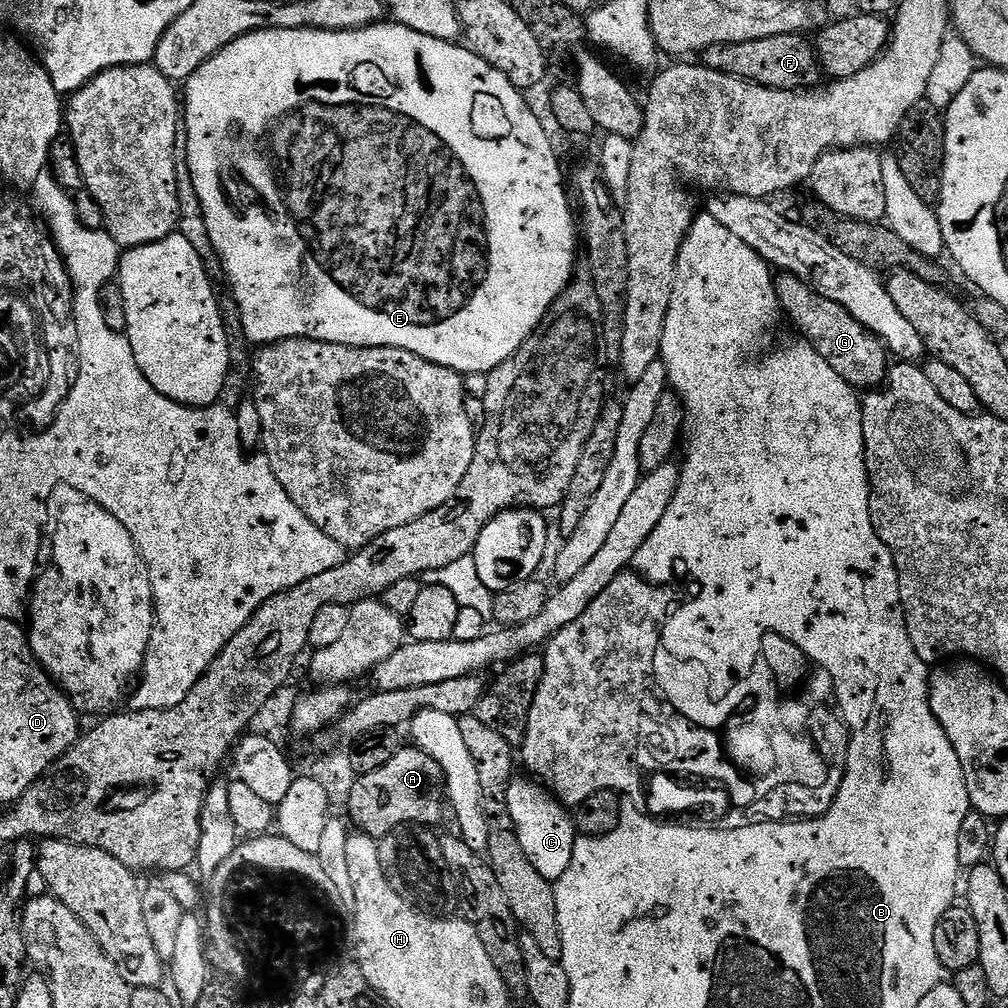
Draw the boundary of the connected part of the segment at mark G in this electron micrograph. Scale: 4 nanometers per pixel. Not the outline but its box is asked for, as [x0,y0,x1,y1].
[774,274,890,390]

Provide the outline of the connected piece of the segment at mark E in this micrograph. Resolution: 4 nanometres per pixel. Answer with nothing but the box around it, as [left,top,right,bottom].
[182,22,578,374]

